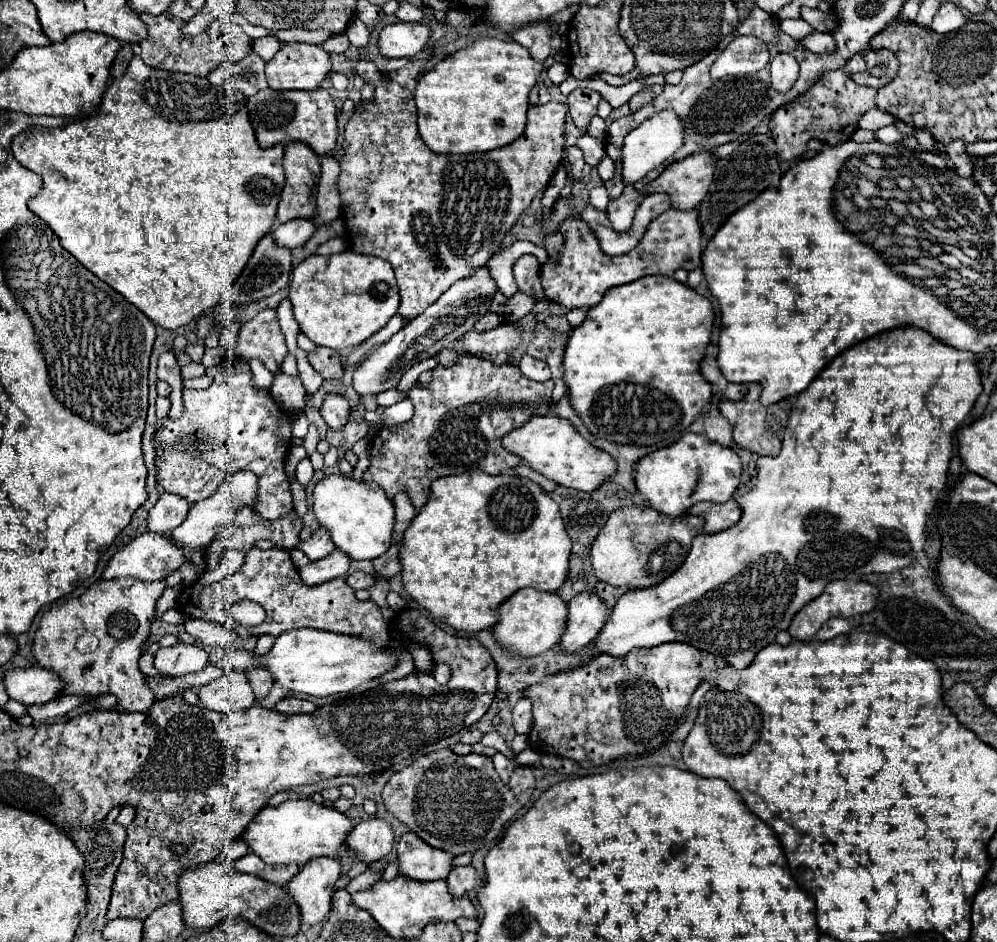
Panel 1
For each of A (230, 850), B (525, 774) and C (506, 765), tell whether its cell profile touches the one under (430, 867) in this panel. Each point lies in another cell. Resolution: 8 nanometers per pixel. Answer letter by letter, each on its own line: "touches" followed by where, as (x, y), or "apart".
A: apart
B: touches (430, 844)
C: apart

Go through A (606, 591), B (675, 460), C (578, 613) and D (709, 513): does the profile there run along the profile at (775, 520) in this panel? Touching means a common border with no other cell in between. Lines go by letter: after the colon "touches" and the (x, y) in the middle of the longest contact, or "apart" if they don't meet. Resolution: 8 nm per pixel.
A: touches (619, 598)
B: touches (737, 489)
C: touches (602, 626)
D: touches (730, 526)

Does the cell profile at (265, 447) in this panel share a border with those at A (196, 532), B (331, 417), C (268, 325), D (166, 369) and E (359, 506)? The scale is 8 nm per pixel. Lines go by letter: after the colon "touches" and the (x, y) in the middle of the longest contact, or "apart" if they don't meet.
A: touches (228, 476)
B: apart
C: touches (240, 356)
D: touches (181, 407)
E: apart

